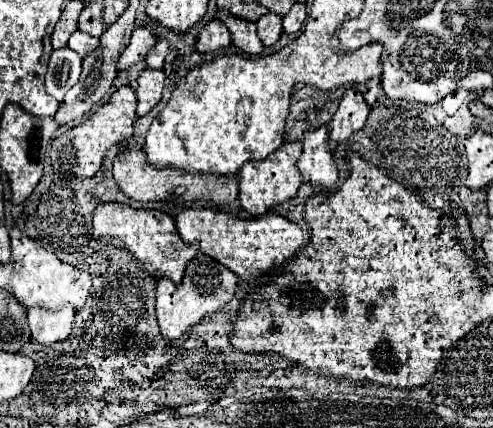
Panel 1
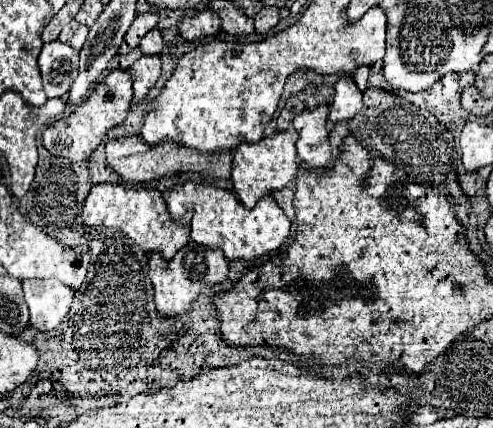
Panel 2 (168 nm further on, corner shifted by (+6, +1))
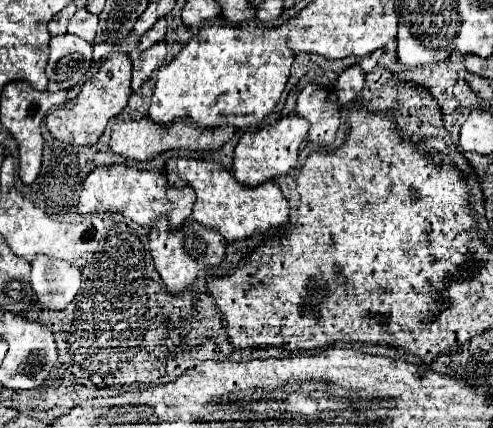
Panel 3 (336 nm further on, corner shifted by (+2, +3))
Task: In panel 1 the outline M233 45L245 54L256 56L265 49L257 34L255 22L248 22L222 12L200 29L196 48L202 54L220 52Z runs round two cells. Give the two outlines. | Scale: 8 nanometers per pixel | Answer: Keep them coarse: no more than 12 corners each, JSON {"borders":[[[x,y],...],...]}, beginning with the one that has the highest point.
{"borders":[[[222,12],[233,45],[245,54],[256,56],[265,49],[255,22]],[[216,17],[200,29],[202,54],[224,51],[232,43],[227,26]]]}

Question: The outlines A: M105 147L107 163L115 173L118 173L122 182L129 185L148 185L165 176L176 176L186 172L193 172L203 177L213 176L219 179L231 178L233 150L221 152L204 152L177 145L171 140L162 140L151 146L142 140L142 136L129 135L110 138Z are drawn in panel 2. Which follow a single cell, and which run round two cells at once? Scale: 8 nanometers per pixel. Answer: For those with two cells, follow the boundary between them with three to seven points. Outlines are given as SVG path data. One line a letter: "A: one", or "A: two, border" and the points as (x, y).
A: one

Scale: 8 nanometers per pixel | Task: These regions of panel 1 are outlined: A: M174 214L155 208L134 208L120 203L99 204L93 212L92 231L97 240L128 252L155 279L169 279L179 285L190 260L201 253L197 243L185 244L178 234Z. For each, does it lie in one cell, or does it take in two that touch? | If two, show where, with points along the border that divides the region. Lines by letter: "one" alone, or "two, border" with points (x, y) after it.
A: one

